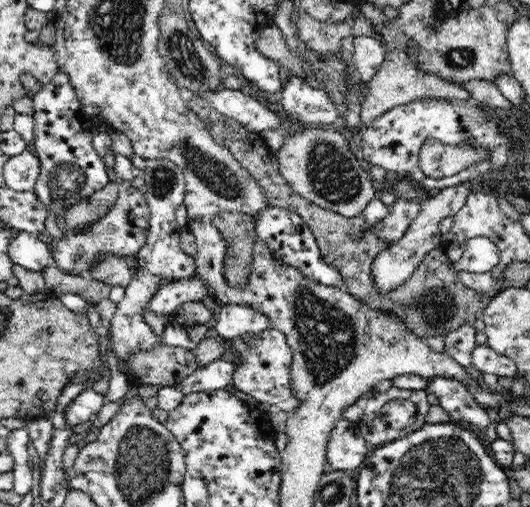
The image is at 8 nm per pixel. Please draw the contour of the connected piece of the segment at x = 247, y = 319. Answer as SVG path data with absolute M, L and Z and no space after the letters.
M235 303L222 304L213 333L225 339L233 339L244 334L257 334L269 329L268 318L254 311L249 305Z

